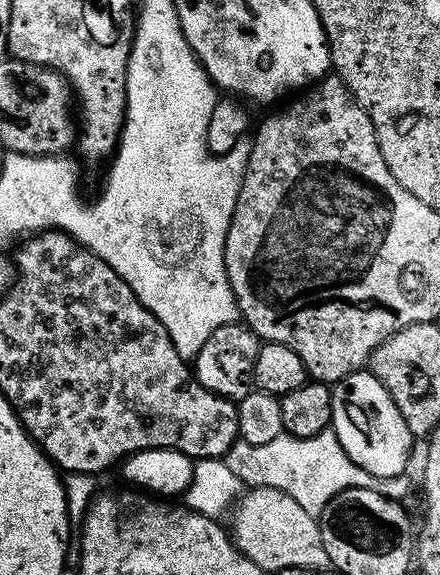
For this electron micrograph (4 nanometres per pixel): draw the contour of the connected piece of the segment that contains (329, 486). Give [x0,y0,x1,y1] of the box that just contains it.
[223,428,411,518]

